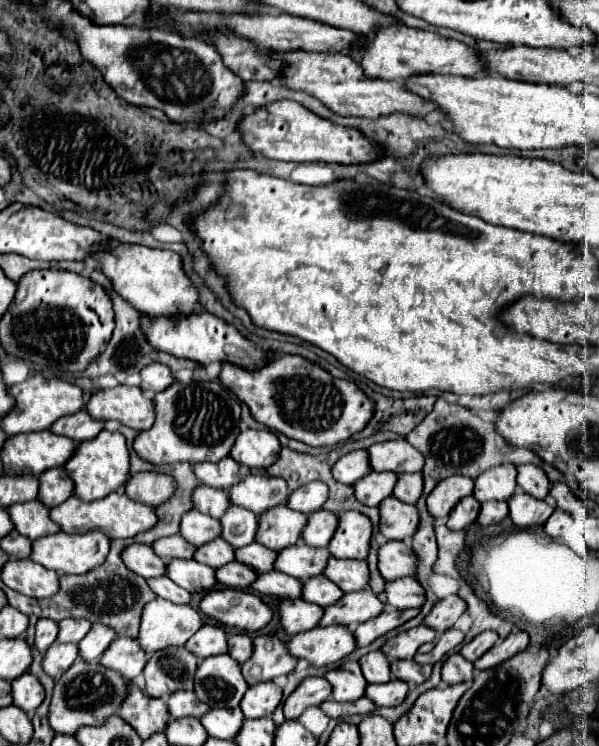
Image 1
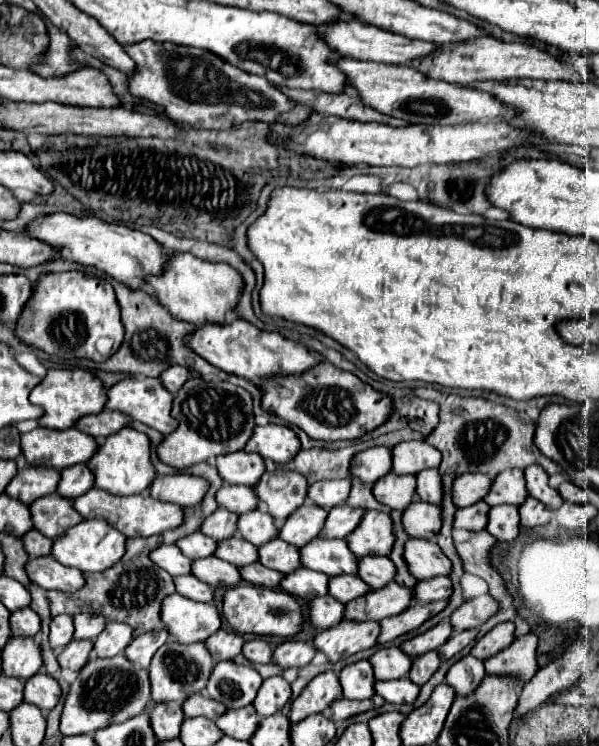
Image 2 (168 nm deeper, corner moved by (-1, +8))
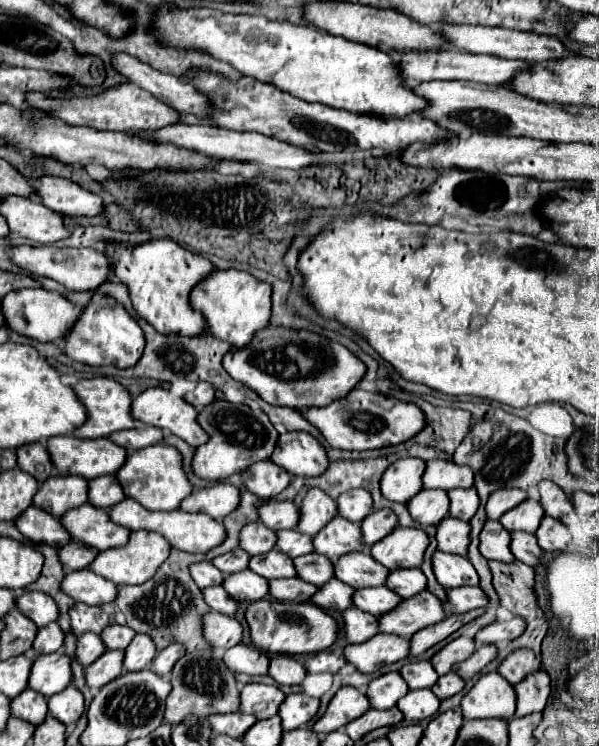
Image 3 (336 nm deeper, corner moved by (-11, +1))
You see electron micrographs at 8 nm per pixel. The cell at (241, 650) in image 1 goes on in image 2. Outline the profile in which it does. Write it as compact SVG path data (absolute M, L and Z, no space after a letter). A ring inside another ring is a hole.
M253 638L243 644L243 656L249 662L271 662L271 646L263 638Z

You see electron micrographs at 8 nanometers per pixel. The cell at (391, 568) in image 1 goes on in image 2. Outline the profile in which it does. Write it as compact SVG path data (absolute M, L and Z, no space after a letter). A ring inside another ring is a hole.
M409 538L403 548L403 560L411 576L415 576L417 580L447 576L451 572L451 562L445 558L441 548L431 540Z

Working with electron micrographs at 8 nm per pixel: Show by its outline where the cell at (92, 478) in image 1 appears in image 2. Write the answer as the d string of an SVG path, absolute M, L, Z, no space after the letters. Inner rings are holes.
M121 428L117 434L111 434L105 438L103 444L97 446L93 458L87 462L89 470L93 470L95 486L101 490L107 490L111 494L139 494L149 488L151 480L155 478L155 470L149 460L149 438L143 432L137 432L133 428Z

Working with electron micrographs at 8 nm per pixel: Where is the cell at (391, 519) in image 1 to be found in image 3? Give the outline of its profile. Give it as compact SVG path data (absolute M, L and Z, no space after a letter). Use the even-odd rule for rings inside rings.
M447 517L447 521L441 521L437 527L437 543L439 551L465 557L471 543L471 525L467 521Z

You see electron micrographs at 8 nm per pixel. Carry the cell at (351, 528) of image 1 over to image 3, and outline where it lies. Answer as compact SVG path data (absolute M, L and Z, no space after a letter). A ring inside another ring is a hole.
M399 527L383 541L371 547L371 555L383 563L387 569L409 569L421 567L425 549L429 547L429 537L423 529Z

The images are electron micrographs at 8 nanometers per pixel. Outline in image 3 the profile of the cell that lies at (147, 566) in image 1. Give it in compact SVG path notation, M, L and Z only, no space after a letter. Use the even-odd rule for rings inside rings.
M201 561L201 563L195 563L191 565L191 575L193 575L193 581L205 589L205 587L211 587L211 585L221 585L223 583L223 573L219 569L215 569L211 563L207 561Z

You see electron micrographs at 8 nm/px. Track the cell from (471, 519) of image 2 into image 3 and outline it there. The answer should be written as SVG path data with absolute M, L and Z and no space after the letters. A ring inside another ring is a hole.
M487 521L483 533L481 533L481 555L491 559L491 561L503 561L503 563L511 563L515 557L509 549L511 537L509 531L503 529L503 525L499 521Z

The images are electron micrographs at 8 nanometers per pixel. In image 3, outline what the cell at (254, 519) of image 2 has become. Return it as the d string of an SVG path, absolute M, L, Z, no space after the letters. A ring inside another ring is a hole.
M295 529L277 531L277 549L287 553L289 557L301 557L305 553L315 551L313 549L313 539L295 531Z

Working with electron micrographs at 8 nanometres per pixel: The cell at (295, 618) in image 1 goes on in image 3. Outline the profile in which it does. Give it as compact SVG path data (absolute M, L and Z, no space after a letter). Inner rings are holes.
M349 607L347 611L343 611L343 619L349 643L361 643L379 633L379 619L357 607Z

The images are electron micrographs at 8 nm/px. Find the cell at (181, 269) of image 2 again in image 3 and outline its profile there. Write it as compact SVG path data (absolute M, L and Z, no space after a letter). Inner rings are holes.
M237 269L215 271L191 291L191 305L205 315L209 333L213 337L241 349L247 347L247 343L251 343L251 339L259 329L269 327L271 285L255 279L247 271L237 271Z

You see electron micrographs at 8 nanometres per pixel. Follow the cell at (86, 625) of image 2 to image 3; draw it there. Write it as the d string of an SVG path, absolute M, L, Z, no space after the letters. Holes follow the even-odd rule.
M109 625L103 629L101 639L107 645L107 649L127 649L127 645L133 641L137 633L123 625Z

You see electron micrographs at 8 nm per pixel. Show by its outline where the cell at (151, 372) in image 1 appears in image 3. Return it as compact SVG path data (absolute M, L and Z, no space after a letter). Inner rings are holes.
M197 383L195 391L187 393L185 399L195 405L197 409L201 409L203 405L211 405L211 401L217 399L217 389L211 385L211 383Z

